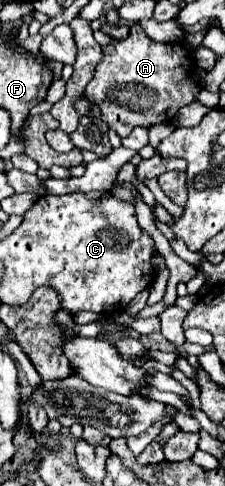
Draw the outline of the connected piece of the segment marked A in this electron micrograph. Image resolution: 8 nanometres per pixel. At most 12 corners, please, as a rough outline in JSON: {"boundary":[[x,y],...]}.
{"boundary":[[139,24],[103,46],[85,96],[119,136],[171,122],[201,84]]}

